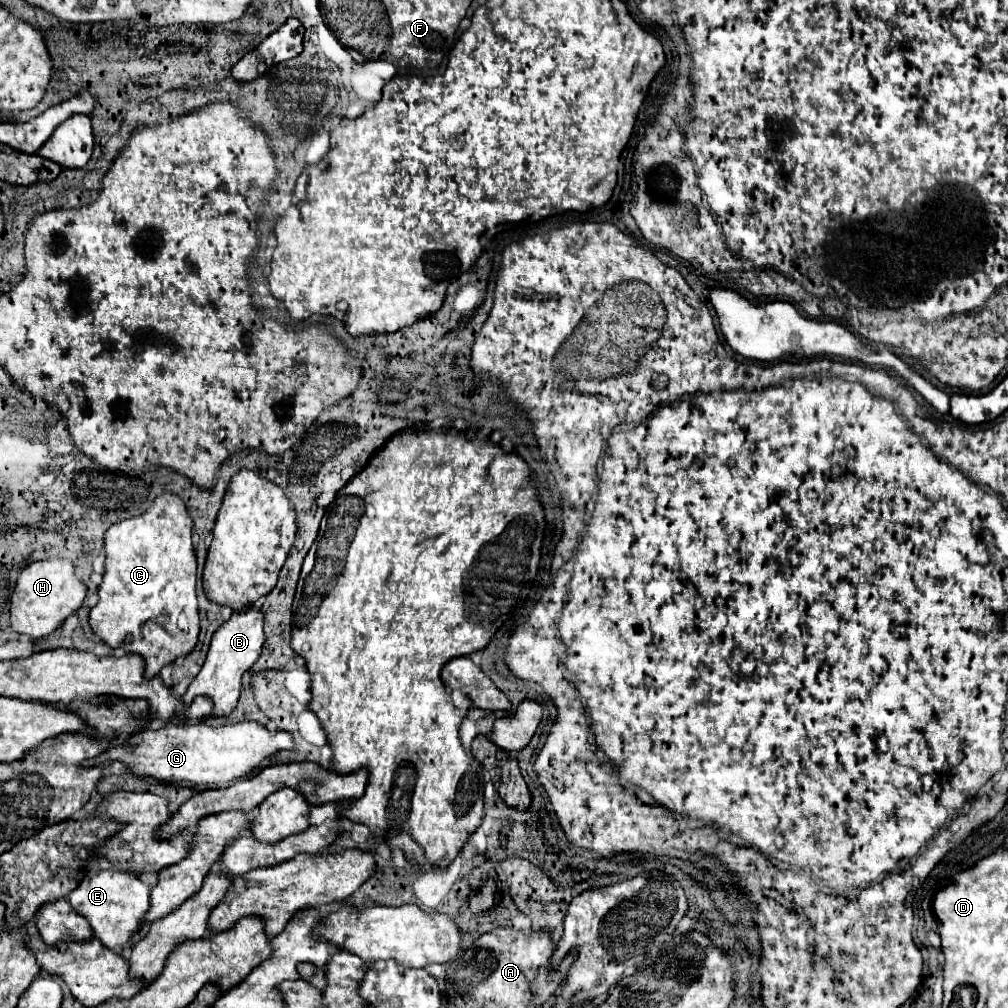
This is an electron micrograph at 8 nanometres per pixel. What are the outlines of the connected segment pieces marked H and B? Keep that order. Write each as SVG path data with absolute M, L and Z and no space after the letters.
M45 559L29 563L19 579L17 587L11 595L11 627L17 633L29 635L33 641L49 635L61 623L75 613L87 595L85 583L75 575L75 565L69 559Z
M249 605L241 613L233 611L231 619L225 621L211 637L211 645L209 645L209 653L203 663L203 669L193 679L193 683L189 685L189 689L185 693L187 701L191 701L191 697L195 697L199 693L205 693L207 697L211 697L215 701L215 713L211 713L211 717L229 715L235 709L235 705L239 701L241 687L243 687L241 679L259 659L263 643L267 639L265 631L263 631L263 617L265 617L265 613L255 605Z

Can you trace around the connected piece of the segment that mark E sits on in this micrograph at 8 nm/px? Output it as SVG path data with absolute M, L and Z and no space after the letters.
M101 869L95 871L93 875L85 875L83 881L79 881L77 889L69 893L67 899L73 905L73 909L77 909L79 915L83 915L89 921L95 937L103 941L107 949L123 953L123 949L131 945L133 933L137 933L141 927L141 921L149 909L149 895L151 887L133 873L123 873L117 869Z

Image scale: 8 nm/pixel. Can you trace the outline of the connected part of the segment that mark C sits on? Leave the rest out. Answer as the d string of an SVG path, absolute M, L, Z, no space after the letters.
M165 491L143 515L113 523L105 533L105 575L89 623L111 647L143 655L147 677L197 645L197 555L191 531L193 521L183 499Z

